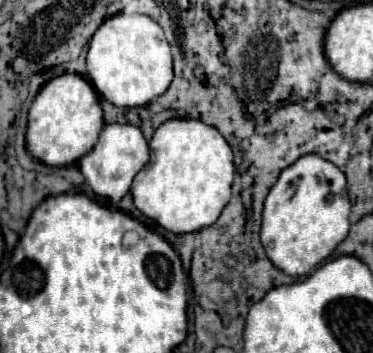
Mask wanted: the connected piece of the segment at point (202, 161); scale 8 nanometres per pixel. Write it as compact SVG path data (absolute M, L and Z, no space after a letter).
M168 119L150 139L152 159L136 175L132 197L136 209L172 233L210 227L230 201L234 155L218 129L196 119Z

